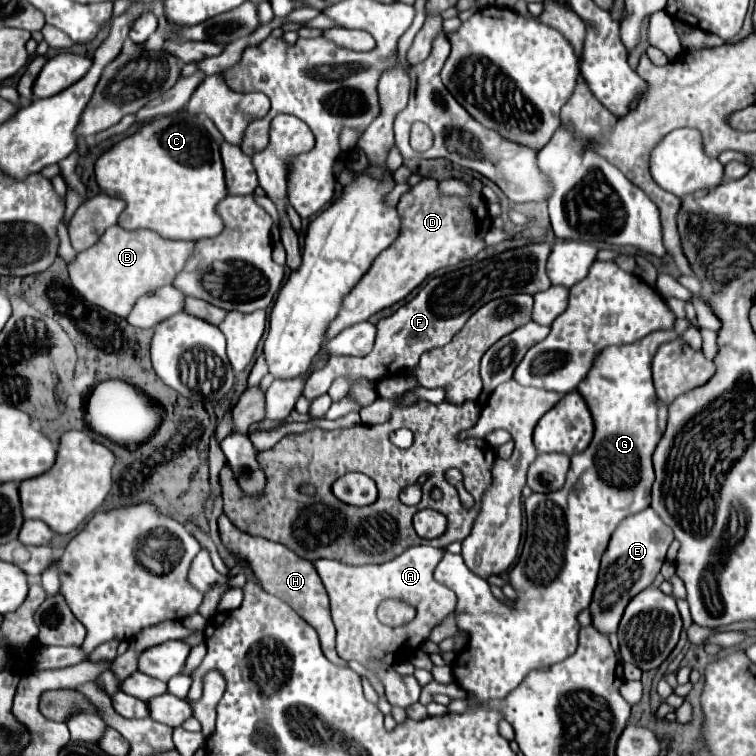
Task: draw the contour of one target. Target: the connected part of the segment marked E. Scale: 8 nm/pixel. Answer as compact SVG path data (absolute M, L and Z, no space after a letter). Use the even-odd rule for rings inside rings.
M652 507L626 517L616 527L608 543L608 549L602 555L600 575L594 589L594 599L590 603L592 625L598 631L614 633L618 629L618 623L622 619L622 613L628 601L640 591L644 591L646 587L650 587L654 577L660 573L660 567L666 559L666 549L672 541L674 541L674 535L670 527L658 517L658 513Z

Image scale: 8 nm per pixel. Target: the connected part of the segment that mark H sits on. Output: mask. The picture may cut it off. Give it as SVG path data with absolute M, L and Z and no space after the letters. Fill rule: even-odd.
M222 513L218 517L218 529L220 529L220 539L224 543L224 547L236 555L238 559L246 561L246 565L252 569L258 585L282 599L284 603L288 603L306 623L310 623L318 637L320 637L320 645L322 645L322 653L326 655L328 661L332 661L334 665L340 665L340 667L348 667L344 659L338 657L336 649L334 649L334 641L336 641L336 629L334 629L334 623L332 623L332 617L330 617L330 605L328 605L328 595L326 595L326 589L314 569L314 565L302 557L298 557L294 551L290 551L288 547L280 545L280 543L274 543L274 541L268 541L268 539L262 539L262 537L252 537L248 533L242 533L240 529L236 529L230 519Z

